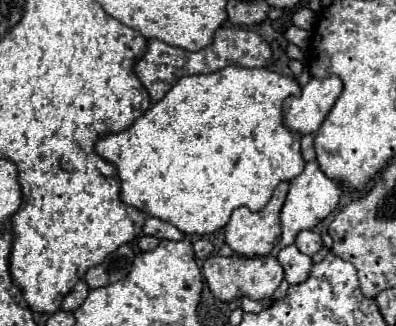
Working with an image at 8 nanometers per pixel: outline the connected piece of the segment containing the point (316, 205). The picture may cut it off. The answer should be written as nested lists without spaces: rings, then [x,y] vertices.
[[[308,162],[304,172],[300,176],[296,176],[294,180],[290,180],[290,190],[288,190],[288,196],[286,196],[286,202],[282,206],[282,212],[280,212],[280,226],[282,226],[282,240],[280,244],[274,248],[274,252],[278,252],[280,248],[284,246],[290,246],[294,244],[296,240],[296,234],[302,232],[302,230],[312,230],[320,220],[324,220],[336,206],[338,206],[338,200],[342,196],[342,184],[328,178],[316,162]]]

